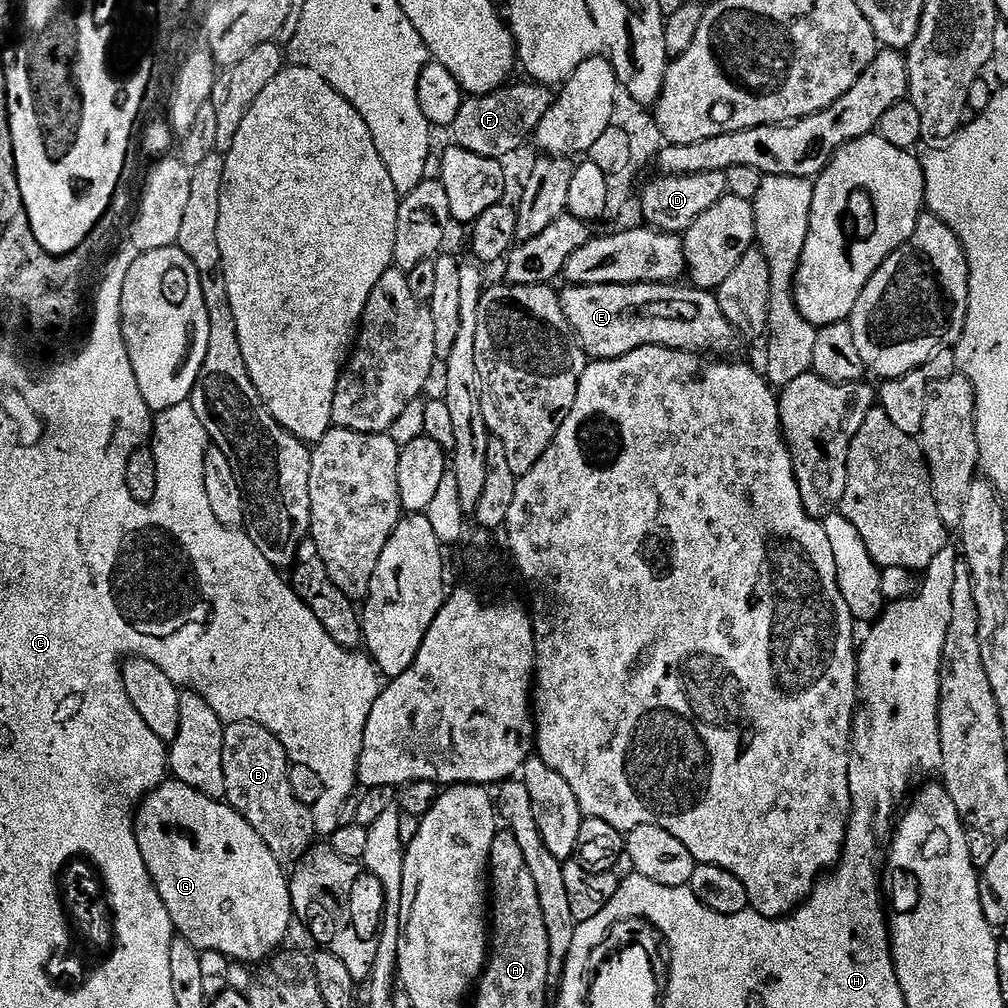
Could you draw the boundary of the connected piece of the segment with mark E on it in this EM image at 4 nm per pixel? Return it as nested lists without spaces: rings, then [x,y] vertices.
[[[673,282],[670,284],[578,284],[568,286],[560,292],[560,301],[562,302],[562,310],[566,314],[566,318],[570,322],[570,326],[576,332],[576,339],[580,341],[580,345],[584,347],[584,353],[592,360],[613,360],[614,358],[622,358],[626,354],[633,352],[635,348],[642,346],[662,346],[663,348],[673,348],[679,352],[695,352],[697,354],[711,354],[713,357],[720,358],[735,346],[738,341],[738,333],[730,322],[726,322],[726,314],[722,314],[722,306],[718,306],[718,298],[715,291],[697,288],[695,286],[687,286],[683,288],[683,283]]]

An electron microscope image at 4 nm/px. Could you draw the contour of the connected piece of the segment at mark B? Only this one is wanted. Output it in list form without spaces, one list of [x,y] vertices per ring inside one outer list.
[[[238,722],[225,727],[222,770],[226,774],[227,803],[258,830],[258,838],[266,842],[270,854],[274,854],[281,866],[299,864],[317,839],[311,807],[298,802],[294,790],[290,790],[289,767],[288,751],[270,730],[254,722]]]

